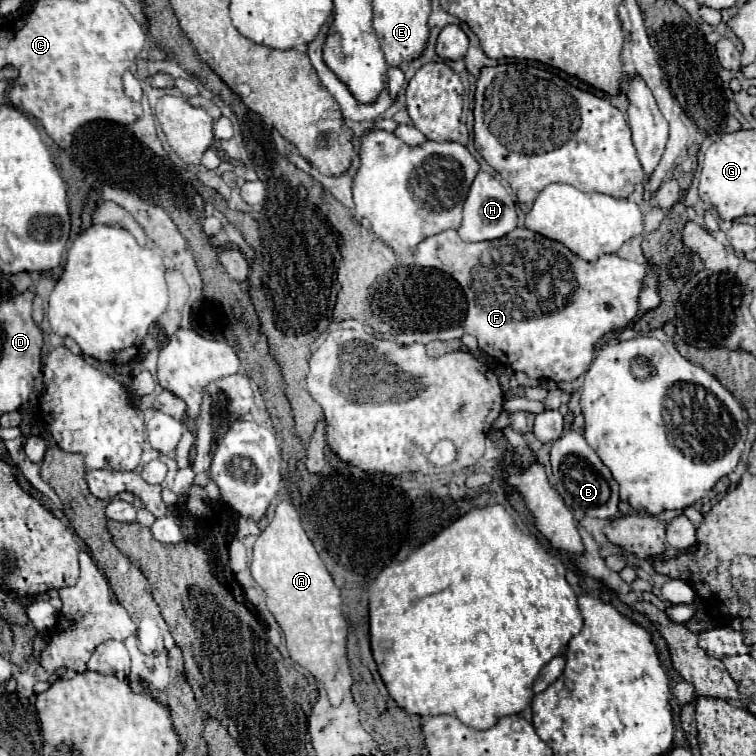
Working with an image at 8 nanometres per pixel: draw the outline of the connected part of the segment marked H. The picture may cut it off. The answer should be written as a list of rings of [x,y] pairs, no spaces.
[[[479,171],[463,205],[463,223],[457,229],[459,237],[463,241],[499,239],[511,233],[515,227],[517,227],[517,213],[515,213],[515,201],[511,199],[509,191],[493,175]]]

